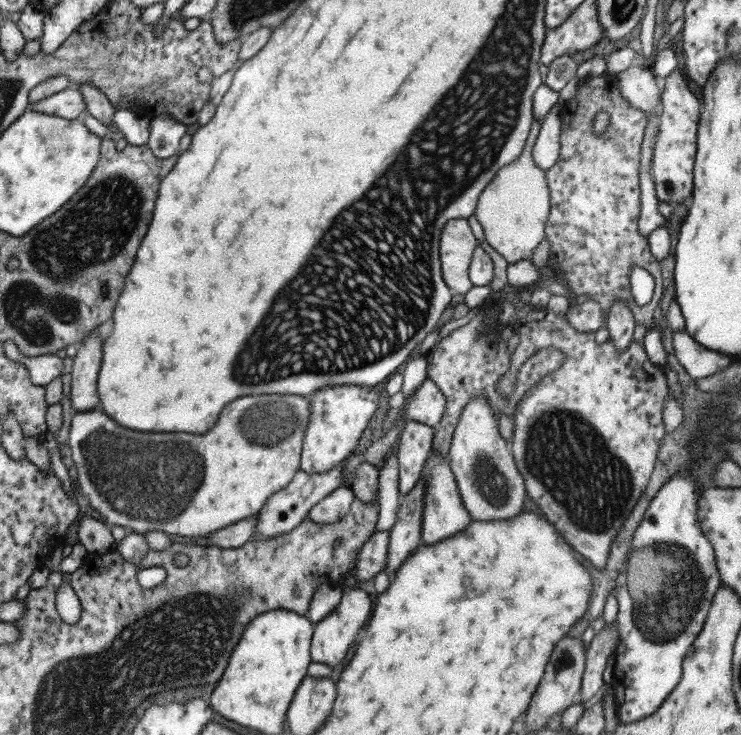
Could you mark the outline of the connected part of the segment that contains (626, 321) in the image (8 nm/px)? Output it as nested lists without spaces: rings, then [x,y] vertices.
[[[615,299],[611,307],[607,309],[607,320],[604,327],[608,331],[608,345],[611,351],[625,352],[625,347],[629,345],[633,334],[633,315],[623,299]]]

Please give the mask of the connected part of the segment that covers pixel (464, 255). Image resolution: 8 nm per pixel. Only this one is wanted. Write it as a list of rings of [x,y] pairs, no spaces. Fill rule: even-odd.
[[[449,219],[447,224],[441,230],[440,240],[438,242],[438,259],[440,262],[440,273],[443,283],[453,293],[465,294],[472,285],[468,280],[468,266],[473,256],[473,250],[478,246],[478,243],[467,225],[467,219]]]

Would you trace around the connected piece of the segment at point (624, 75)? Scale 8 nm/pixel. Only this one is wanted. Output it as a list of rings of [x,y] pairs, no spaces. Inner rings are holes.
[[[631,66],[619,72],[616,77],[616,84],[621,96],[635,108],[643,110],[645,120],[657,111],[655,105],[659,101],[660,89],[655,83],[654,76],[650,69]]]

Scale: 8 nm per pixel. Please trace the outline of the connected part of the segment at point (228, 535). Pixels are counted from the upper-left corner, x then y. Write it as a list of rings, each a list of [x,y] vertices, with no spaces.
[[[249,516],[249,518],[229,524],[227,527],[221,527],[217,531],[211,531],[207,535],[207,542],[211,546],[217,546],[221,549],[239,548],[247,541],[256,538],[255,522],[255,516]]]

